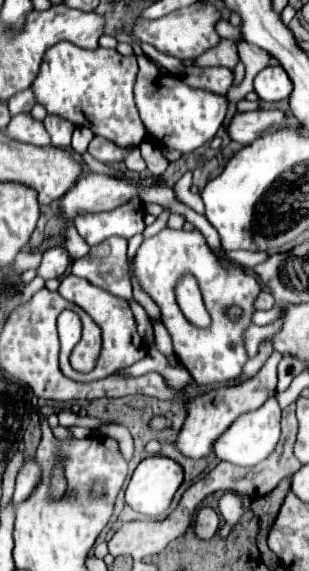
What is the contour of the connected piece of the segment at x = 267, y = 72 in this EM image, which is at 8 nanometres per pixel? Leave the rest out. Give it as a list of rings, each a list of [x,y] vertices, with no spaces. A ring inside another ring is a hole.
[[[281,65],[265,67],[255,77],[255,93],[263,101],[281,101],[291,95],[291,79]]]

